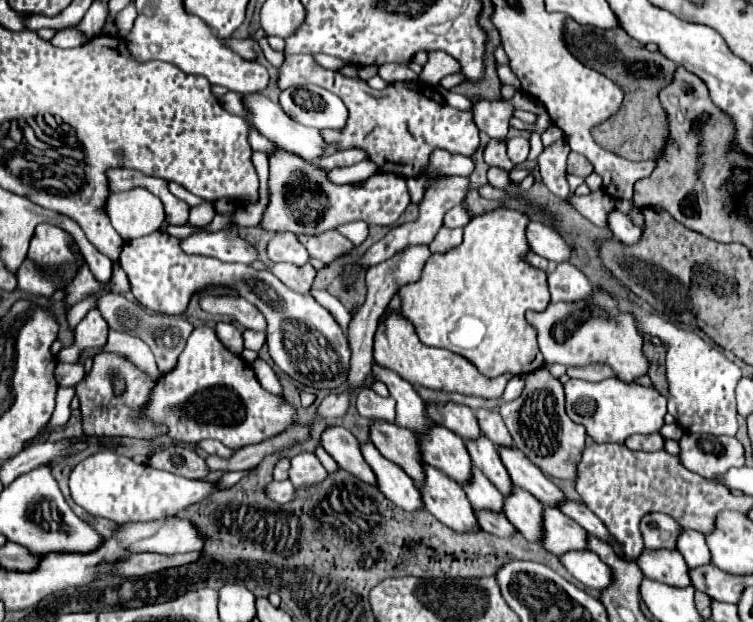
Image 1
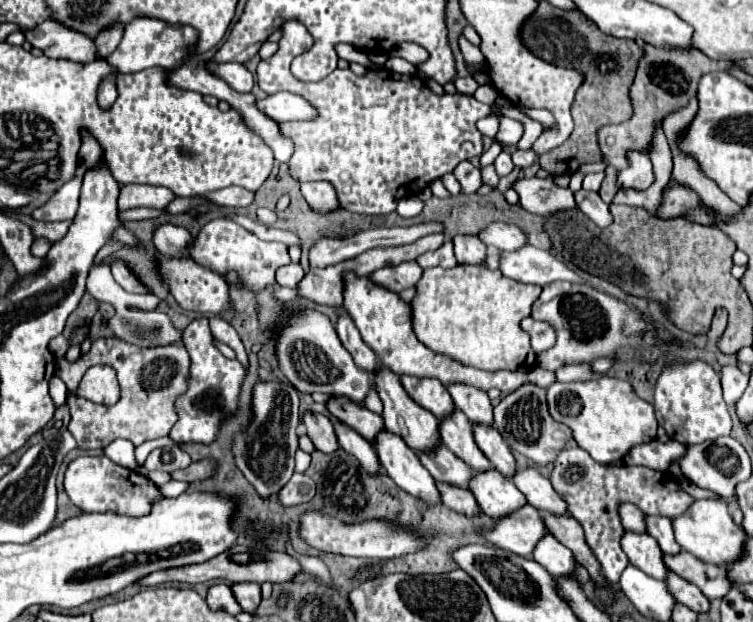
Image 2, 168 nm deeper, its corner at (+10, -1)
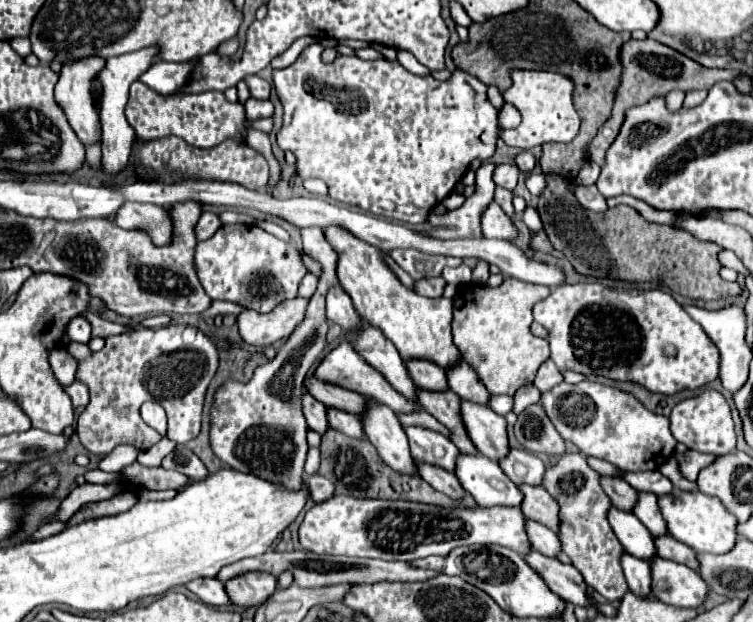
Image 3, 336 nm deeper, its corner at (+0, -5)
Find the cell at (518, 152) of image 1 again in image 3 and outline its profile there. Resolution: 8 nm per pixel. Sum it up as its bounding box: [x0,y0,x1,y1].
[494,163,520,191]

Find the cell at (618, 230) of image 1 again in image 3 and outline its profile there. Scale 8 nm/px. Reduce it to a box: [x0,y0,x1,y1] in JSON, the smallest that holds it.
[576,185,608,213]

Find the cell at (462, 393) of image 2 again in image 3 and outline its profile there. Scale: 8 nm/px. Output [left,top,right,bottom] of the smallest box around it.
[446,361,492,405]

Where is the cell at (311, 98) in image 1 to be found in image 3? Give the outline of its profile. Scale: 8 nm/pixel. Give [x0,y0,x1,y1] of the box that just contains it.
[244,99,274,119]

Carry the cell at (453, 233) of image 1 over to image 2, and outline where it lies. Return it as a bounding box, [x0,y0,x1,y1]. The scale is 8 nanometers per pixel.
[418,239,458,269]

